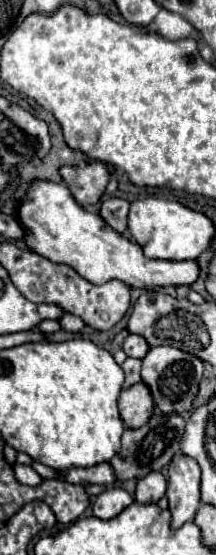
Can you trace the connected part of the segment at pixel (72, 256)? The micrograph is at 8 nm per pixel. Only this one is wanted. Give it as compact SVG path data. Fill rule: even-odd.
M33 180L21 206L17 218L25 230L25 244L29 250L41 254L43 258L59 264L71 266L79 276L91 284L105 284L109 280L121 280L131 288L155 288L155 286L189 286L199 276L199 264L195 260L169 262L169 260L149 260L143 256L141 246L133 240L123 238L99 214L87 212L75 202L65 184L55 184L49 180Z

